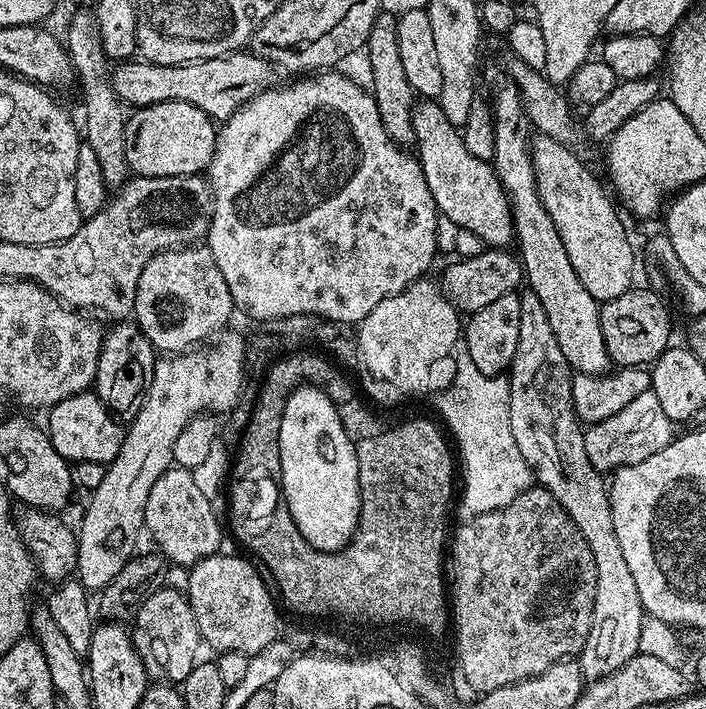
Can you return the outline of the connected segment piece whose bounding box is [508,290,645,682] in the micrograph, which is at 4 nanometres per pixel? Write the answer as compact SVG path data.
M524 290L519 293L519 297L522 306L522 322L518 334L518 350L512 359L508 381L510 430L514 434L514 442L518 442L518 450L522 450L522 458L526 458L526 462L531 466L539 487L547 489L552 497L564 507L566 514L586 538L590 546L590 554L594 554L596 567L594 618L590 622L590 634L586 638L586 646L578 657L585 681L591 682L626 666L630 658L638 655L645 611L642 598L638 598L638 586L630 574L630 566L626 566L626 558L622 554L618 534L614 534L614 514L610 510L608 497L609 485L602 473L592 465L590 458L586 458L585 429L582 427L582 421L576 416L572 401L574 370L566 362L566 354L562 354L562 346L558 346L558 338L554 338L554 330L550 330L550 318L546 310L542 310L542 302L538 302L538 294L534 294L531 290Z

